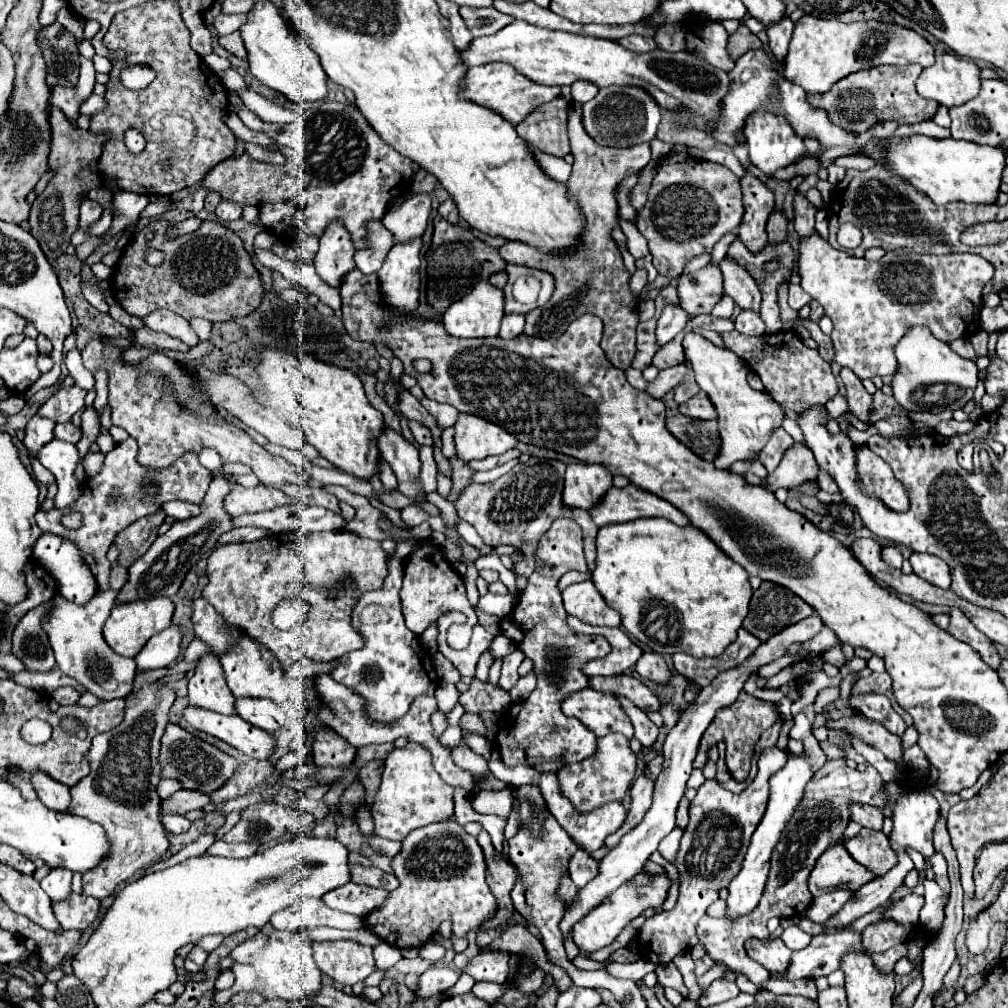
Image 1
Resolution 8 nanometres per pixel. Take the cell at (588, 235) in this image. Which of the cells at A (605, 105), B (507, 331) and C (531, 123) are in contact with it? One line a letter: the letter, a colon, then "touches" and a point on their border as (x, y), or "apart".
A: touches (601, 144)
B: touches (524, 323)
C: touches (566, 128)

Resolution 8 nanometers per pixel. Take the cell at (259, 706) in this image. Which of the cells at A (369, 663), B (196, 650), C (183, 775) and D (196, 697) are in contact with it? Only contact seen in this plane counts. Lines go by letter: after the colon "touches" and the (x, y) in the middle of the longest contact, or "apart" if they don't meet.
A: apart
B: apart
C: apart
D: touches (233, 705)

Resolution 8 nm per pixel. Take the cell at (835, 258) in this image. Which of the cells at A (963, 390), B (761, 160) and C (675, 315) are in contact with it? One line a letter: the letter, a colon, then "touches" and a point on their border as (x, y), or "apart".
A: touches (903, 336)
B: apart
C: apart

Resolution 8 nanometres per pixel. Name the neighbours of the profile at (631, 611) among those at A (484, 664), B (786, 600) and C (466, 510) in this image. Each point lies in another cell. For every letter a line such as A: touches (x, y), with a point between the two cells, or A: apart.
A: apart
B: touches (748, 608)
C: touches (595, 548)

